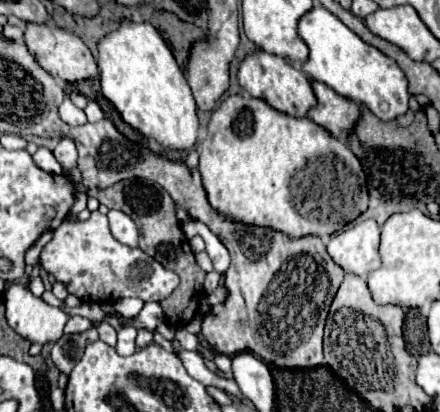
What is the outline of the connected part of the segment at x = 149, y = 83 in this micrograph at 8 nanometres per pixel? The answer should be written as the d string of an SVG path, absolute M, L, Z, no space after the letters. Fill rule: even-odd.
M122 18L118 28L110 30L102 40L98 40L98 80L102 94L116 106L124 122L140 130L146 138L156 138L160 144L170 148L192 148L196 144L200 124L190 86L184 80L184 74L176 64L170 48L150 22L132 22Z

